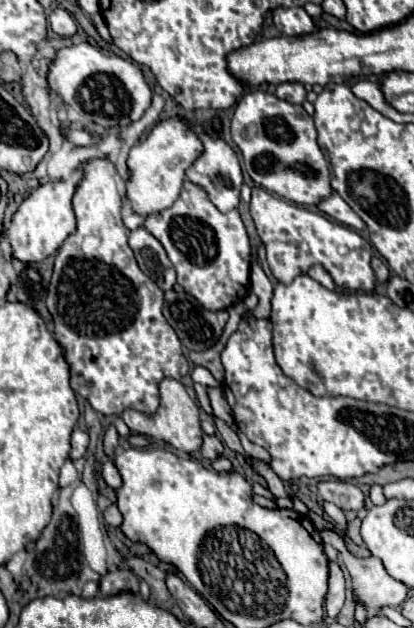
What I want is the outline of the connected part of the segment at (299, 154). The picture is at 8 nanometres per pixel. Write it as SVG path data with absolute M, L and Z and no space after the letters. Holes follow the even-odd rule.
M263 90L247 92L235 106L235 114L231 120L231 136L243 152L243 164L247 174L257 186L271 190L281 198L301 206L317 206L321 200L333 194L329 164L317 146L317 130L313 117L303 110L303 106L289 104ZM275 118L283 118L287 136L267 136L265 124L271 120L275 122Z

